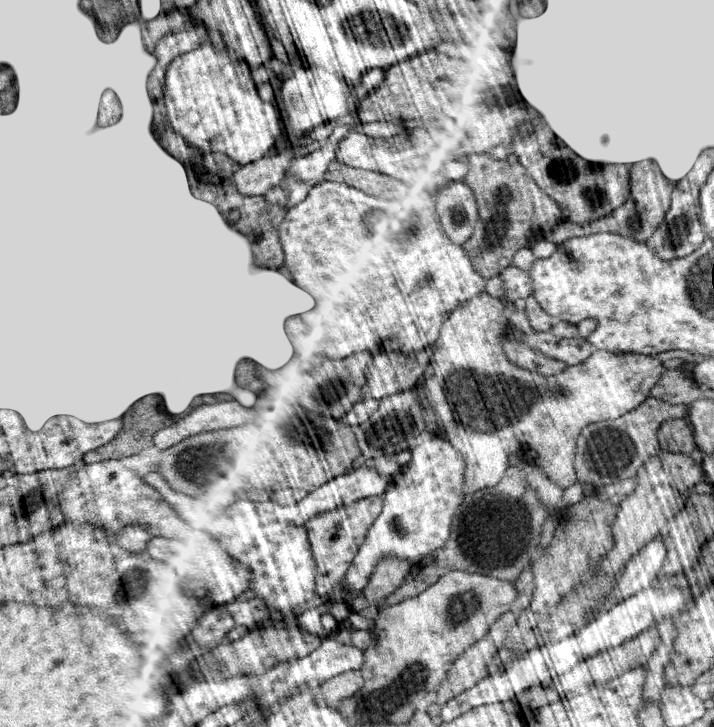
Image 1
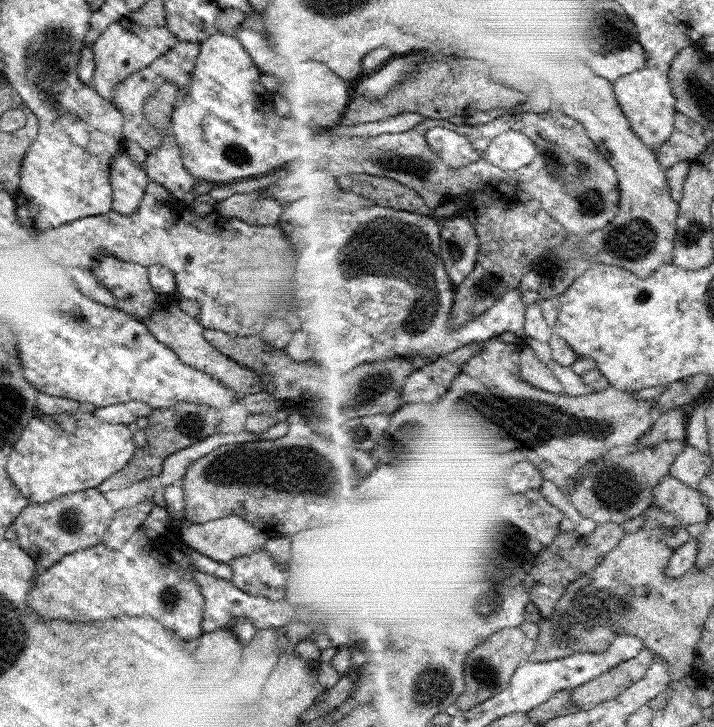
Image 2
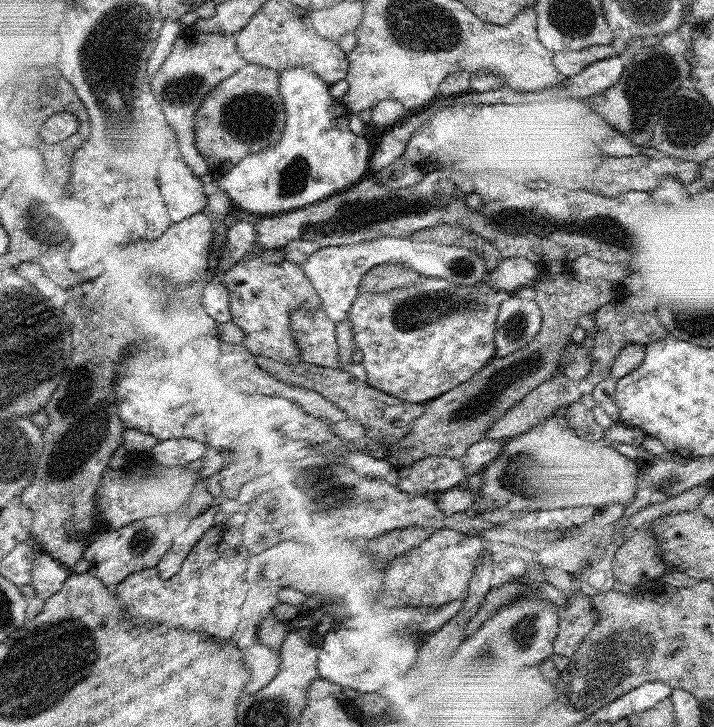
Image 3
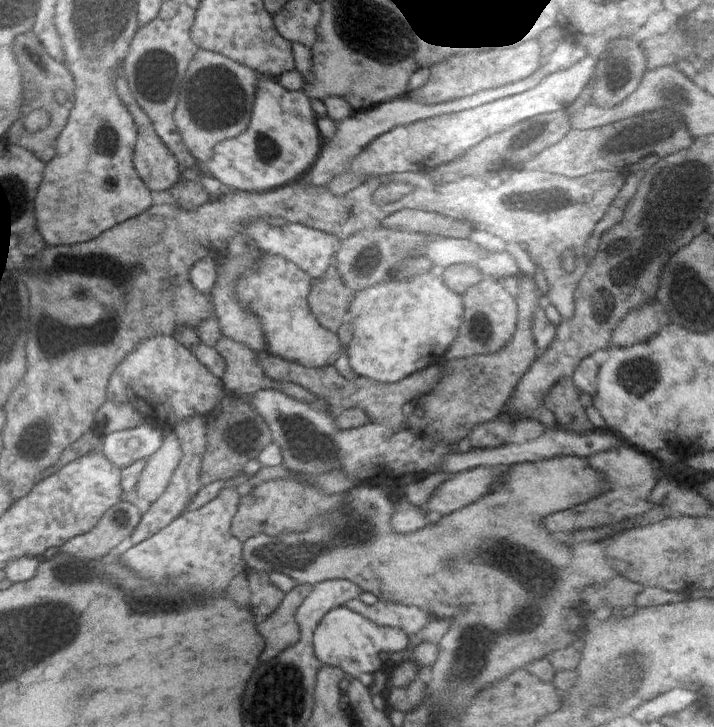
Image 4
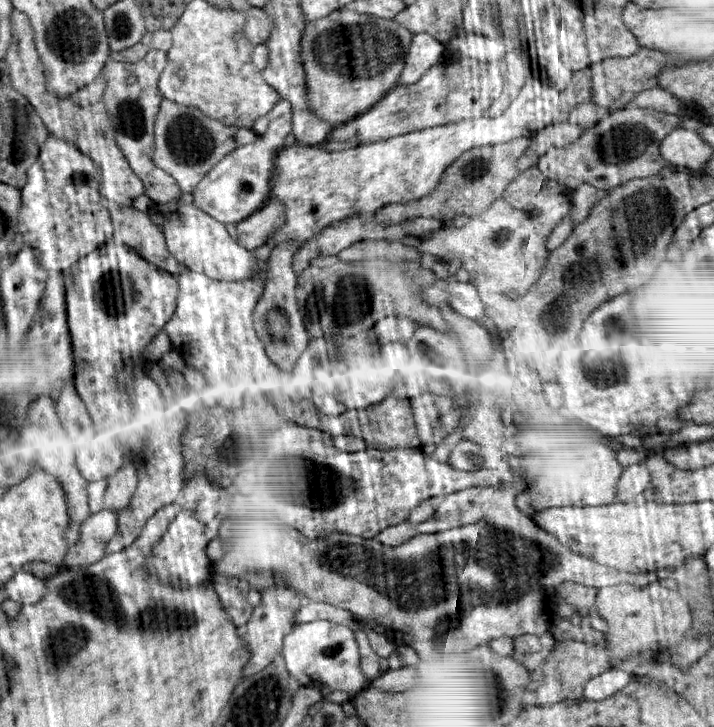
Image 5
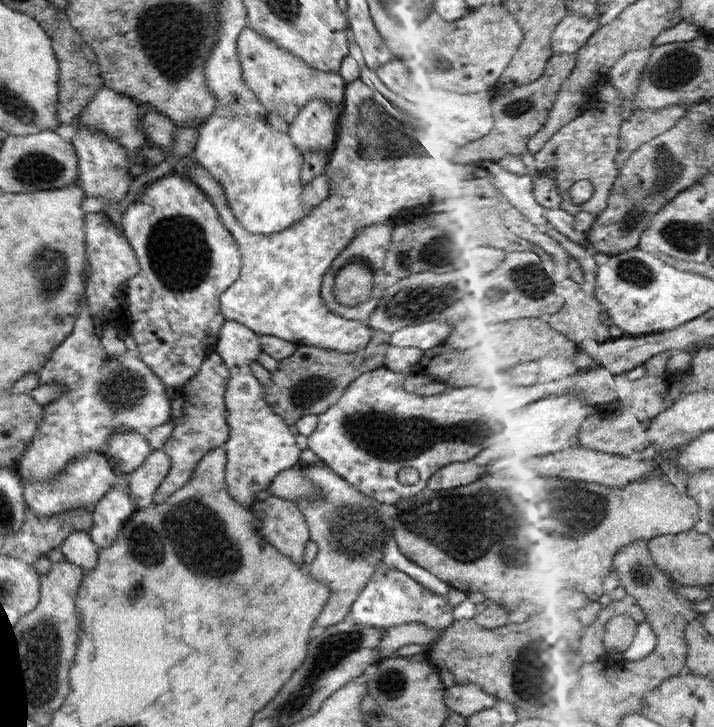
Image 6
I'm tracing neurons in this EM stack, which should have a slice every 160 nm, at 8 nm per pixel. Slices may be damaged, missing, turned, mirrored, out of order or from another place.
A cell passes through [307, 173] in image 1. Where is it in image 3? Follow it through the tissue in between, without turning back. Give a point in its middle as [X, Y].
[336, 273]

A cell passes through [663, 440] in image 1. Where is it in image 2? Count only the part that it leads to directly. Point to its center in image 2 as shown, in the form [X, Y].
[689, 467]

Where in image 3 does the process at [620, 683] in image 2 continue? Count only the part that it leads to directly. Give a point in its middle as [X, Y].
[662, 721]

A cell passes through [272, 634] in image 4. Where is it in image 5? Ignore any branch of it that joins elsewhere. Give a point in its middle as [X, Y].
[273, 619]

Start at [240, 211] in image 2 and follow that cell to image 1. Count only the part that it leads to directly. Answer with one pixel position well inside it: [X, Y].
[258, 178]

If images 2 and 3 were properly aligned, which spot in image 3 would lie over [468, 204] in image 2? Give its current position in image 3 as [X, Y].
[532, 262]

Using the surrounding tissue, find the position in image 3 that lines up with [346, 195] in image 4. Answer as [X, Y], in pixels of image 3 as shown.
[382, 208]

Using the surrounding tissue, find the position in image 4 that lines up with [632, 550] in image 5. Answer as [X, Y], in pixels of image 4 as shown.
[677, 567]

